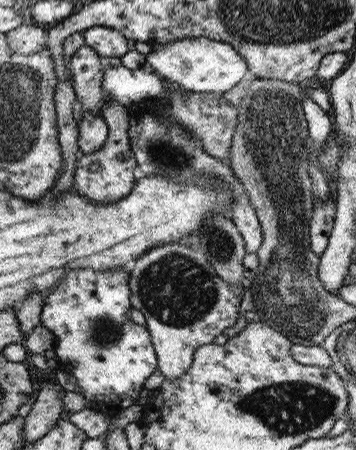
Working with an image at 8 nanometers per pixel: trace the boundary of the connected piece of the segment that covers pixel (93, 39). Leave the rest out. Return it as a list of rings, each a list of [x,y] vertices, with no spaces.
[[[99,25],[83,31],[83,36],[85,43],[106,61],[111,57],[121,57],[130,50],[126,36],[119,30]]]

